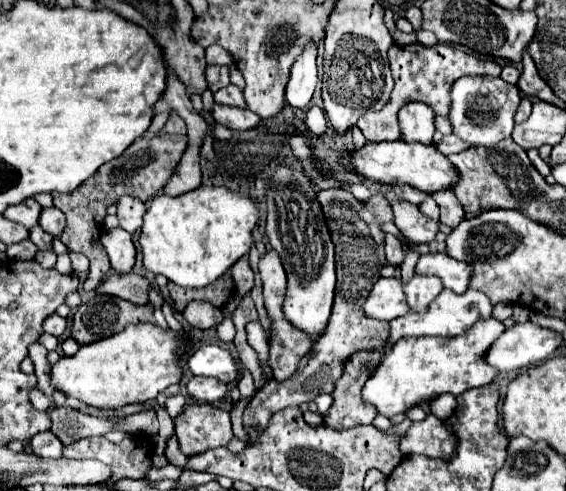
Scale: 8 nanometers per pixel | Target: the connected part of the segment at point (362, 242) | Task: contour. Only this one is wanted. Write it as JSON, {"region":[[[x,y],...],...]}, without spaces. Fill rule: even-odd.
{"region":[[[327,189],[319,191],[319,201],[327,219],[327,225],[331,229],[331,237],[335,243],[335,259],[337,259],[337,289],[335,289],[335,303],[333,313],[327,325],[327,331],[323,337],[319,337],[311,351],[301,359],[297,371],[287,381],[275,381],[271,379],[267,385],[263,385],[255,401],[245,407],[243,411],[243,429],[249,435],[249,441],[255,441],[259,433],[267,427],[273,413],[279,409],[285,409],[289,405],[301,405],[313,401],[319,393],[331,393],[333,383],[343,373],[343,361],[353,355],[355,351],[363,349],[379,349],[383,343],[387,343],[387,331],[389,323],[369,319],[363,311],[363,303],[367,295],[371,293],[371,287],[381,277],[381,269],[385,265],[385,253],[383,253],[383,231],[379,229],[381,223],[393,221],[391,205],[385,195],[373,197],[369,203],[361,205],[349,191],[343,189]]]}

